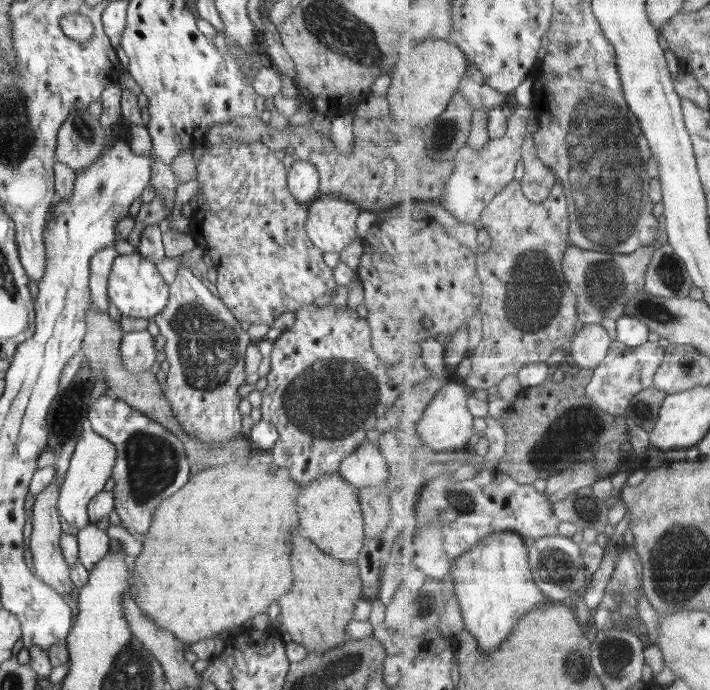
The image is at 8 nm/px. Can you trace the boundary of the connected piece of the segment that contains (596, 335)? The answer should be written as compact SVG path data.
M602 323L582 325L571 346L571 359L587 369L603 364L614 346L610 330Z

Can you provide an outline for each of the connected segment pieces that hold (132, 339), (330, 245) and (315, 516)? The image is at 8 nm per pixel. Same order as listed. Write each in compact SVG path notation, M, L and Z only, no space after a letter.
M147 329L124 332L120 341L120 356L124 368L128 368L130 374L142 374L144 370L149 370L156 360L154 344L154 337Z
M333 193L319 195L309 203L305 224L310 241L322 252L341 252L358 235L356 218L362 209Z
M334 472L312 483L300 485L300 524L308 537L322 552L341 561L356 562L366 543L365 522L359 504L358 489Z

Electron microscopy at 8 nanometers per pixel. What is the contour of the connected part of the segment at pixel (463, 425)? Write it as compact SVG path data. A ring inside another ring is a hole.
M456 381L448 383L432 401L424 414L424 418L417 422L419 432L428 445L438 451L466 450L472 442L476 432L476 415L470 409L471 389L466 382Z

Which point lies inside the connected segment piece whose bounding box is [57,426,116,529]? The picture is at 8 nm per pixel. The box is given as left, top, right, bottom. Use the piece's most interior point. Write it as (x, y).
(93, 461)

